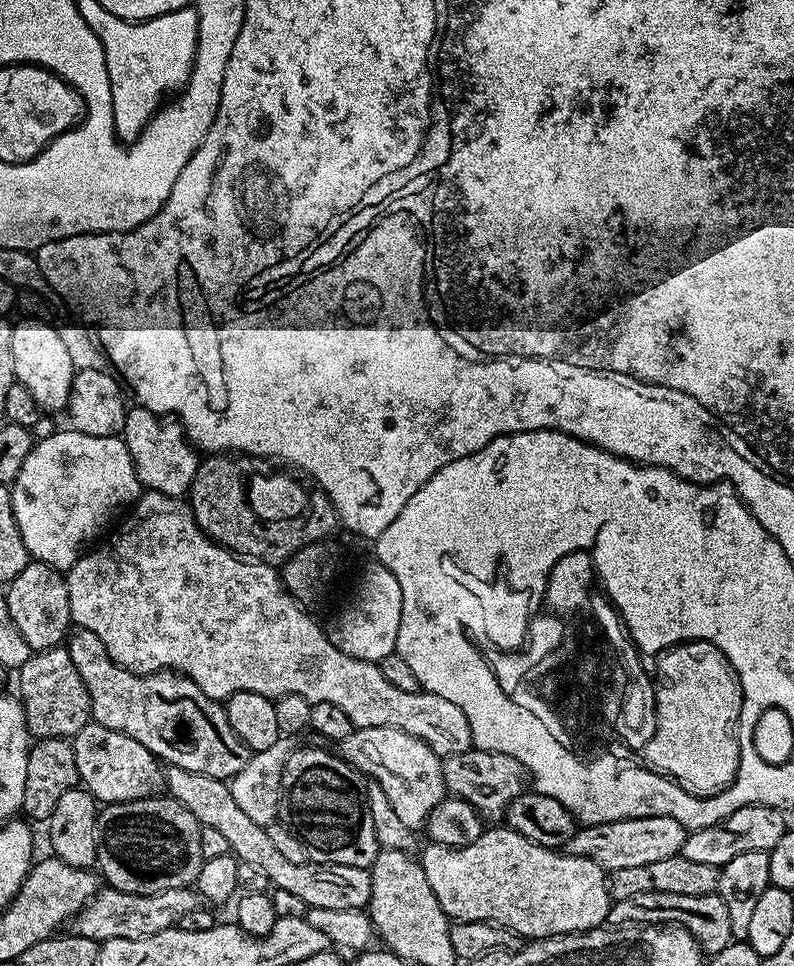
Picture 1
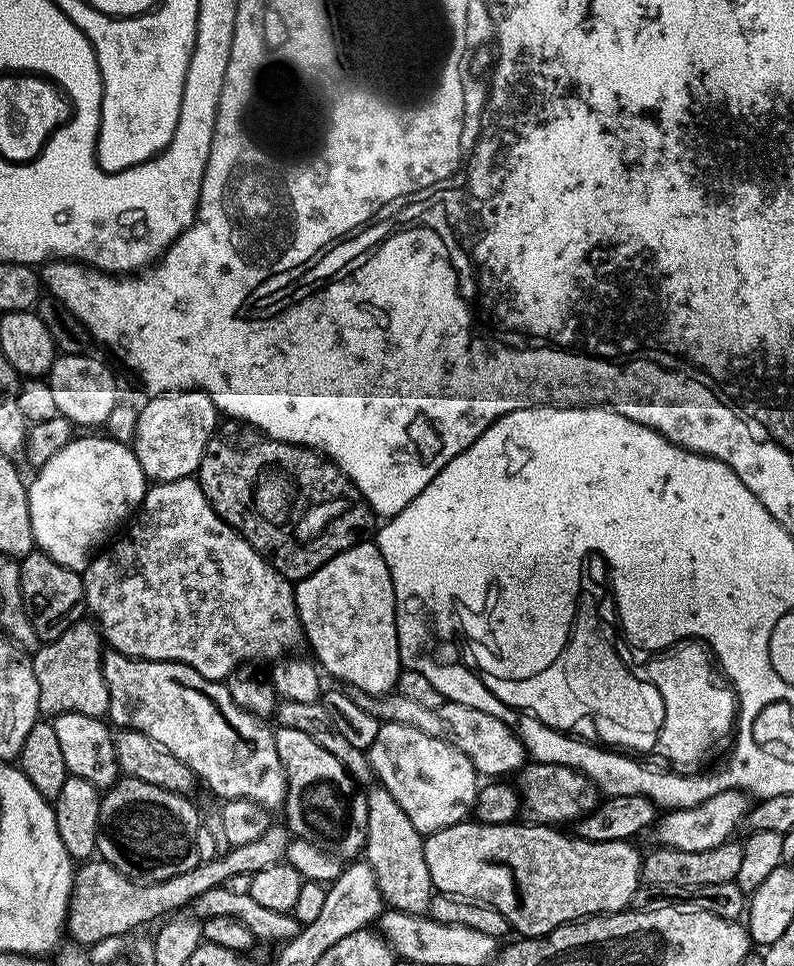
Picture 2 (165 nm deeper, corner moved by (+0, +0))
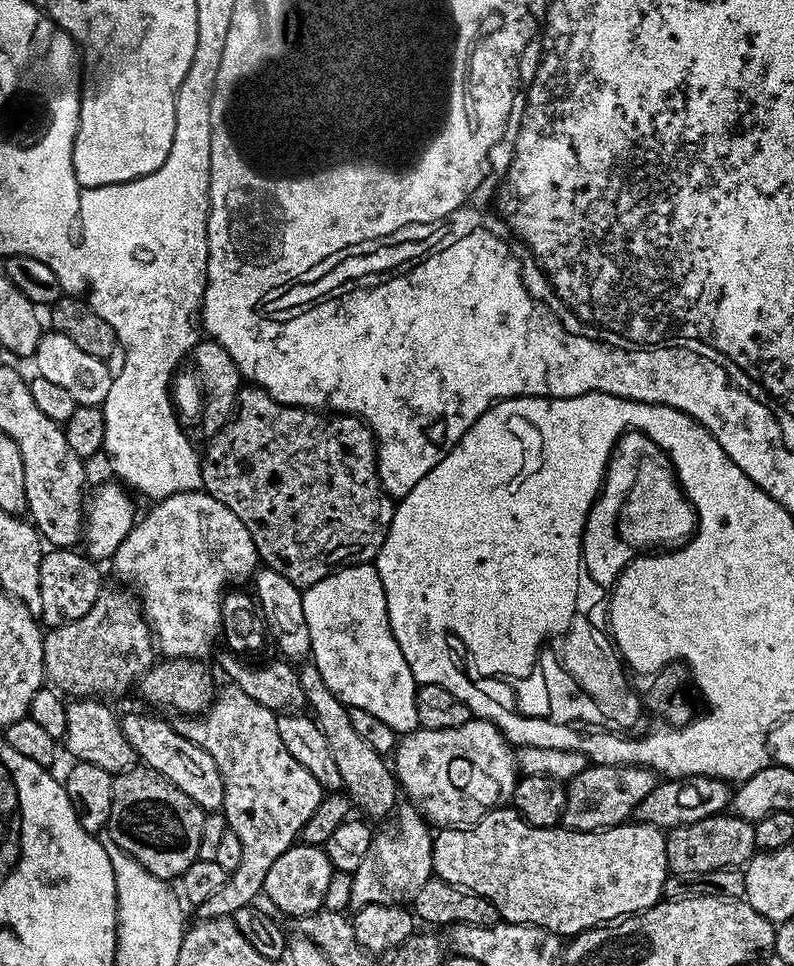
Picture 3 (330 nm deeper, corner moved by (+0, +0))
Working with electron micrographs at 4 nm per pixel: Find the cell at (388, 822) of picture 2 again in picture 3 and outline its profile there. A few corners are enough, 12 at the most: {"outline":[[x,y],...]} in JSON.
{"outline":[[308,662],[306,705],[338,766],[343,791],[365,817],[398,807],[385,753],[354,730],[348,708]]}

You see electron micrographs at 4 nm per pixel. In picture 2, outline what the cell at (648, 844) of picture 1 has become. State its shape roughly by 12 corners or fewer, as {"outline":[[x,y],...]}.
{"outline":[[724,790],[693,808],[673,807],[655,843],[714,850],[737,835],[749,793]]}

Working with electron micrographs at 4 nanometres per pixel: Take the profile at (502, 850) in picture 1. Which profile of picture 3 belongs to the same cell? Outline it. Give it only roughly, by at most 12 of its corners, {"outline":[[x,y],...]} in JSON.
{"outline":[[441,828],[432,871],[501,921],[577,936],[661,903],[666,835]]}

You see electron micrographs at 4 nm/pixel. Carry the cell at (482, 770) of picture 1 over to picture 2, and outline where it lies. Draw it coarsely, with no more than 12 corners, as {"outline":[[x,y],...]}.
{"outline":[[570,766],[515,773],[520,816],[568,826],[594,811],[594,781]]}

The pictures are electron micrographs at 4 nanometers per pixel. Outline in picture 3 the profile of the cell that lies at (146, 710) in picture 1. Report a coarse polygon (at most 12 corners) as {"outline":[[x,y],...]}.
{"outline":[[235,686],[175,728],[214,758],[242,862],[198,906],[227,916],[326,790],[282,746],[277,713]]}

